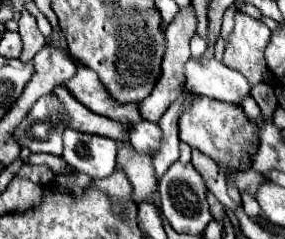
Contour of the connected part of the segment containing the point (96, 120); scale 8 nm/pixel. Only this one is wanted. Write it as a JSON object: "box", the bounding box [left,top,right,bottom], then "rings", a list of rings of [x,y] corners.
{"box":[53,86,127,141],"rings":[[[56,86],[53,89],[55,95],[61,97],[61,103],[69,115],[71,121],[71,129],[83,131],[83,133],[95,133],[95,135],[103,135],[103,137],[111,137],[111,139],[119,139],[125,141],[127,133],[123,131],[123,127],[107,117],[101,117],[93,111],[89,111],[85,105],[81,105],[70,92],[63,86]]]}

